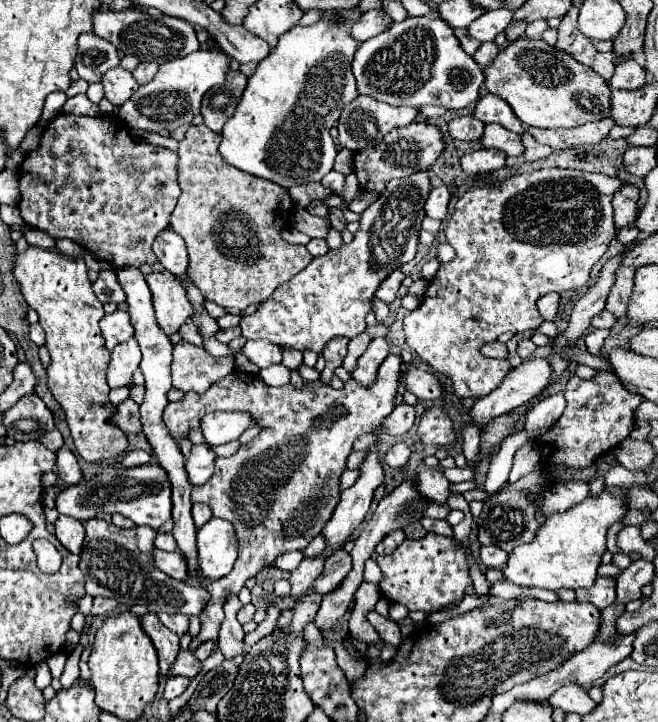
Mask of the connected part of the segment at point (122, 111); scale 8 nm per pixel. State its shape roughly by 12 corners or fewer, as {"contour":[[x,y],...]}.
{"contour":[[223,51],[163,63],[119,107],[131,129],[191,125],[225,81]]}

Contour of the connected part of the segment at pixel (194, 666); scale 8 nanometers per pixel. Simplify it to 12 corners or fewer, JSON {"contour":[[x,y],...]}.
{"contour":[[179,651],[169,675],[195,677],[201,663],[193,653]]}

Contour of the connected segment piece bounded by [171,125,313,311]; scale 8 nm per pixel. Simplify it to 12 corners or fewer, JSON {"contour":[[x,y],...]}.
{"contour":[[179,143],[171,229],[205,301],[247,309],[311,263],[289,191]]}

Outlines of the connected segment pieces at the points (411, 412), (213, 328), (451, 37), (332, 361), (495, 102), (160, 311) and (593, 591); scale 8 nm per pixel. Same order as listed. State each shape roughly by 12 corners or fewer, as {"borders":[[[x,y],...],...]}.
{"borders":[[[403,403],[385,417],[389,435],[405,435],[415,421],[415,407]],[[205,307],[195,309],[191,319],[203,339],[221,331],[217,319]],[[439,15],[407,17],[353,57],[357,91],[463,109],[481,67]],[[339,337],[323,349],[327,365],[321,379],[331,381],[333,371],[347,355],[349,339]],[[493,93],[479,99],[473,117],[525,131],[513,109]],[[149,273],[157,325],[171,337],[191,315],[171,273]],[[597,577],[589,589],[577,589],[577,601],[599,609],[615,601],[615,579]]]}

